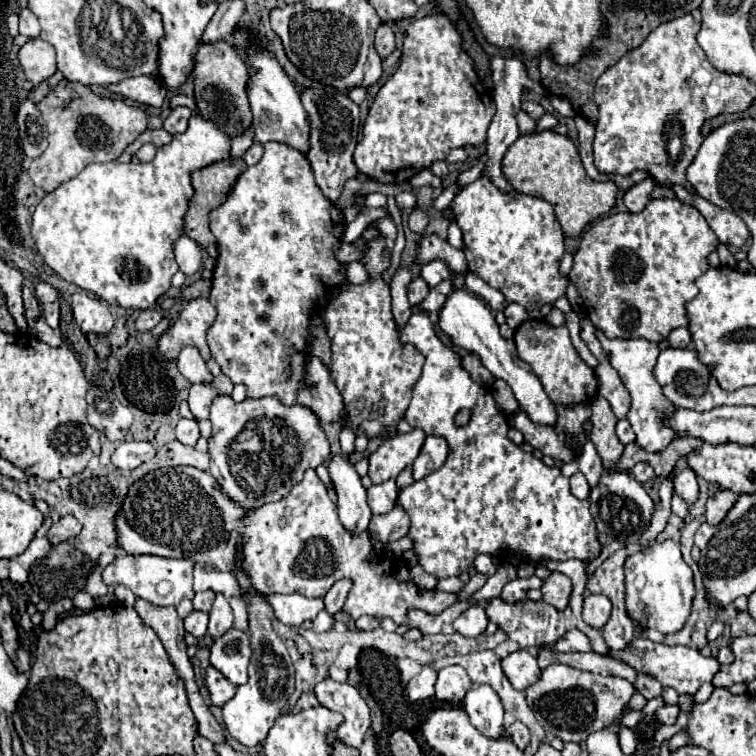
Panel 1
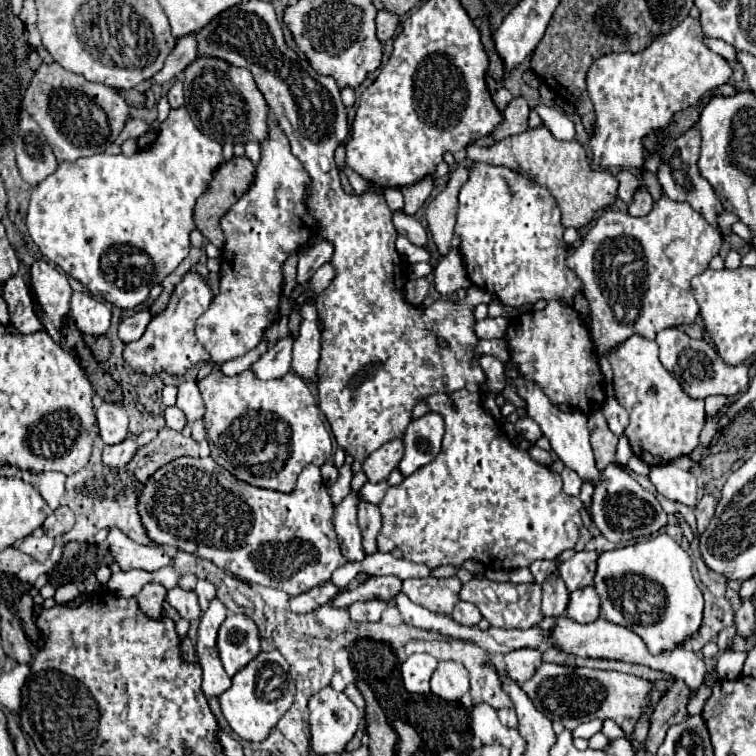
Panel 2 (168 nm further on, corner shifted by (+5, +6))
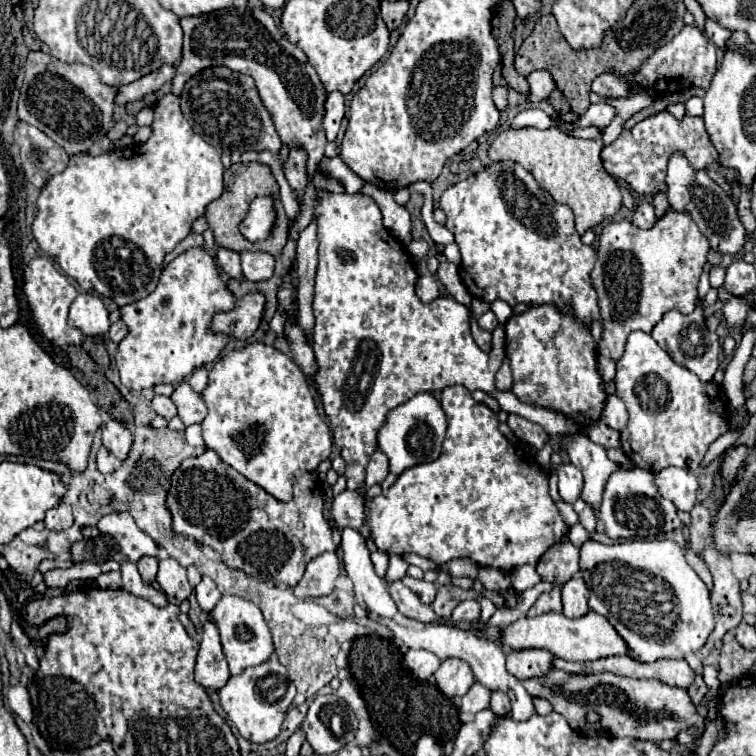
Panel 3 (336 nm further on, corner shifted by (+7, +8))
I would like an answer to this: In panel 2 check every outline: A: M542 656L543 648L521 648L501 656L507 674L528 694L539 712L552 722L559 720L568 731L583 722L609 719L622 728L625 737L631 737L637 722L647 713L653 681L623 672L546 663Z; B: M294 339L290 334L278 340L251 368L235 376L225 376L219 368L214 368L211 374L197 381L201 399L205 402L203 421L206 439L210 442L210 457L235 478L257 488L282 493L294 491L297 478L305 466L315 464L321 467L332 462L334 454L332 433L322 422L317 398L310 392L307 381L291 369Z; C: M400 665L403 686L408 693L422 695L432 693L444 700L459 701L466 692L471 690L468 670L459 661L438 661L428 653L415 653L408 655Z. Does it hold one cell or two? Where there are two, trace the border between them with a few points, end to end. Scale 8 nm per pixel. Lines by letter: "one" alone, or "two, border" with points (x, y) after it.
A: two, border (543, 663), (532, 675), (521, 685)
B: two, border (251, 368), (261, 379), (279, 377), (291, 370)
C: two, border (439, 661), (430, 678), (431, 692)

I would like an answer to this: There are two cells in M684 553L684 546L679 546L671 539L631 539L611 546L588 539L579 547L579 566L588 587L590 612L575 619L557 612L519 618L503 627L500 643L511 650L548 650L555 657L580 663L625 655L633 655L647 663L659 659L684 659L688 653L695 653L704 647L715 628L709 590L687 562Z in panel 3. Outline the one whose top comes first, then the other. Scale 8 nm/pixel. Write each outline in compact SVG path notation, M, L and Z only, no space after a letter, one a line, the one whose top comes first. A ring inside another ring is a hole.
M588 539L587 542L584 542L582 547L579 547L579 566L581 576L583 576L584 583L586 583L586 587L588 587L588 606L590 611L601 614L605 619L608 619L608 622L610 622L612 627L616 629L616 632L619 632L620 636L624 638L624 642L628 644L631 655L641 660L641 662L651 663L656 662L656 660L659 659L684 659L688 653L695 653L700 650L700 648L704 647L708 636L710 636L710 633L712 633L712 629L715 628L715 620L711 608L709 590L706 584L702 582L698 574L694 572L690 564L687 562L684 553L684 546L679 546L674 540L671 539L631 539L618 542L617 544L614 543L611 546Z
M590 611L580 618L567 618L564 613L547 612L541 616L523 617L503 627L501 645L506 649L522 650L539 648L548 650L555 657L571 662L589 662L610 656L631 655L628 644L604 616Z

